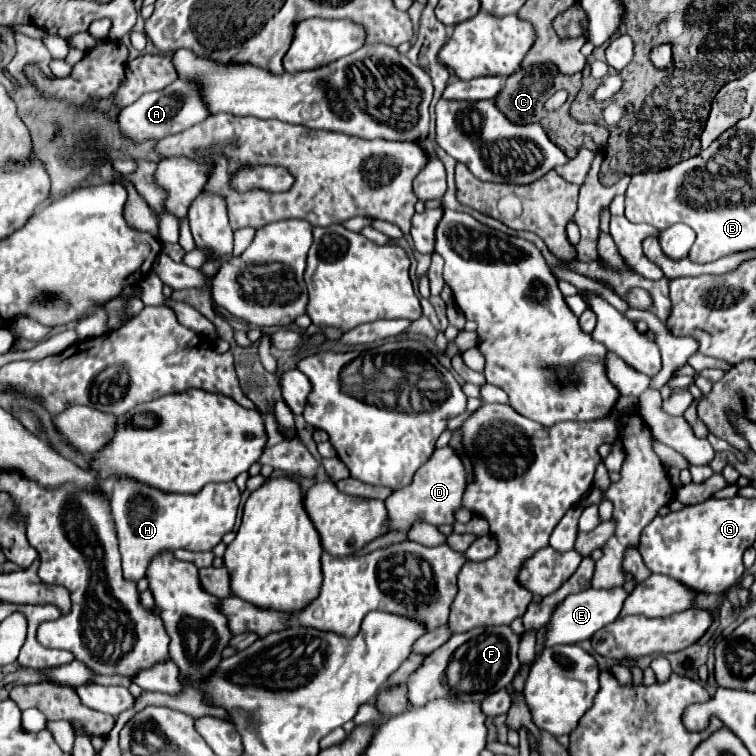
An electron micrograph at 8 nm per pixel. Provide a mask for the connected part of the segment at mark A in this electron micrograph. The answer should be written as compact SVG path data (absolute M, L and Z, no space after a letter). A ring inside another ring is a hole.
M174 81L172 85L168 85L162 91L156 93L146 93L142 95L138 101L134 101L132 105L120 109L118 113L118 125L120 125L120 133L132 141L132 143L142 143L142 141L158 141L164 135L174 135L180 133L196 123L200 123L202 119L206 119L210 113L204 107L196 87L192 83L184 83L184 81Z

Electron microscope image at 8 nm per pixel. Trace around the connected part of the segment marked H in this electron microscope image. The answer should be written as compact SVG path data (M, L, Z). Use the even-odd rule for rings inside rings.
M120 479L114 485L110 509L120 541L124 579L140 581L152 555L160 551L212 551L212 547L220 543L222 535L232 531L238 503L240 491L234 481L210 483L196 495L168 495L164 491L156 491L154 487Z

